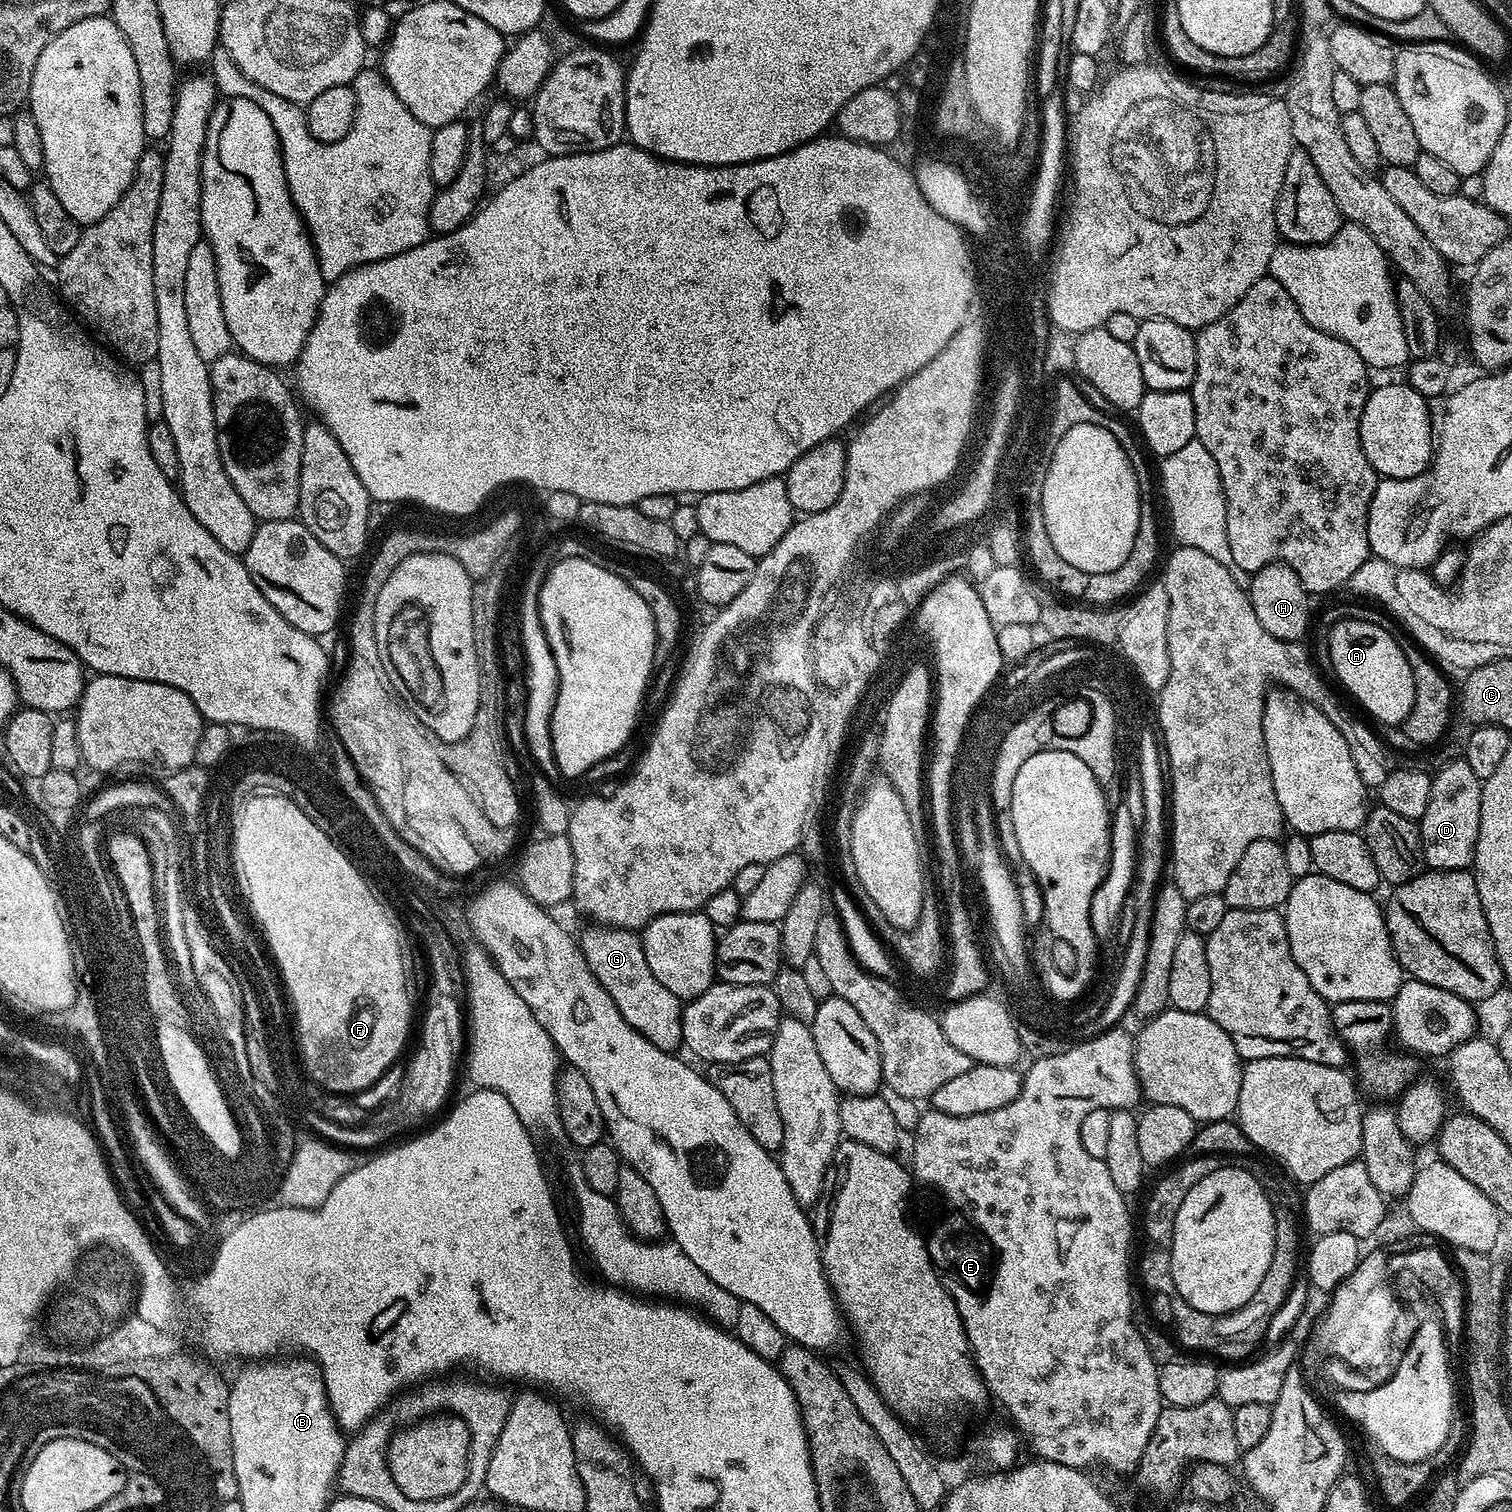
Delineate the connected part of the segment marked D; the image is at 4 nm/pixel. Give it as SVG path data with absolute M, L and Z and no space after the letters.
M1462 758L1449 762L1432 776L1432 797L1426 806L1426 814L1418 821L1424 862L1429 869L1449 872L1467 869L1472 862L1478 842L1478 822L1482 810L1482 781L1470 770Z

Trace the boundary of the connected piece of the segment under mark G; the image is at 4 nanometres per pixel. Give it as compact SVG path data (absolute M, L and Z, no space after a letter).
M591 926L584 933L579 933L580 952L586 958L586 966L598 978L602 990L614 998L618 1014L634 1026L658 1050L675 1053L683 1045L682 1038L682 1001L650 971L644 953L644 941L635 931L611 926Z

